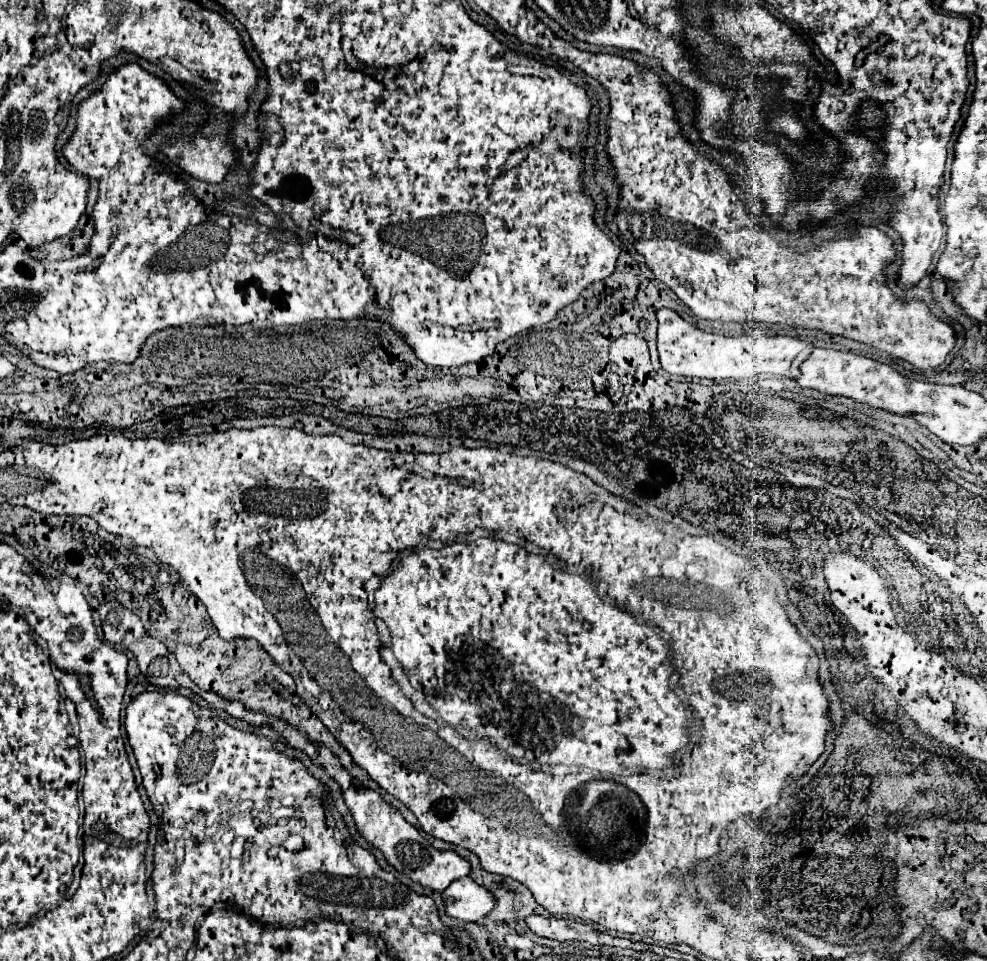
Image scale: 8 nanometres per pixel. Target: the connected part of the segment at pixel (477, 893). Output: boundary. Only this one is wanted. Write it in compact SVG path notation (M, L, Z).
M470 876L452 882L442 892L442 898L446 916L464 922L478 922L494 908L492 894L486 888L480 888Z

